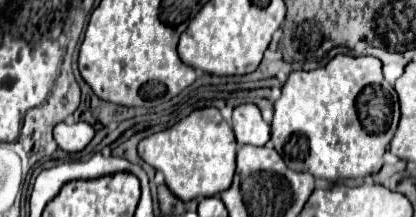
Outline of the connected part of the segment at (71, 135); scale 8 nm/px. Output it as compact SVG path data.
M61 122L53 130L53 138L55 138L57 146L65 152L83 150L91 142L93 134L95 134L95 130L87 122L75 122L75 124Z

